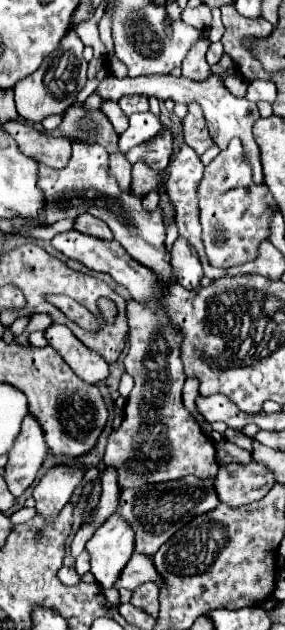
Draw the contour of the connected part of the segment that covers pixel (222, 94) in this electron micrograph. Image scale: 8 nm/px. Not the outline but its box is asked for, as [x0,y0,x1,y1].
[97,74,263,184]

